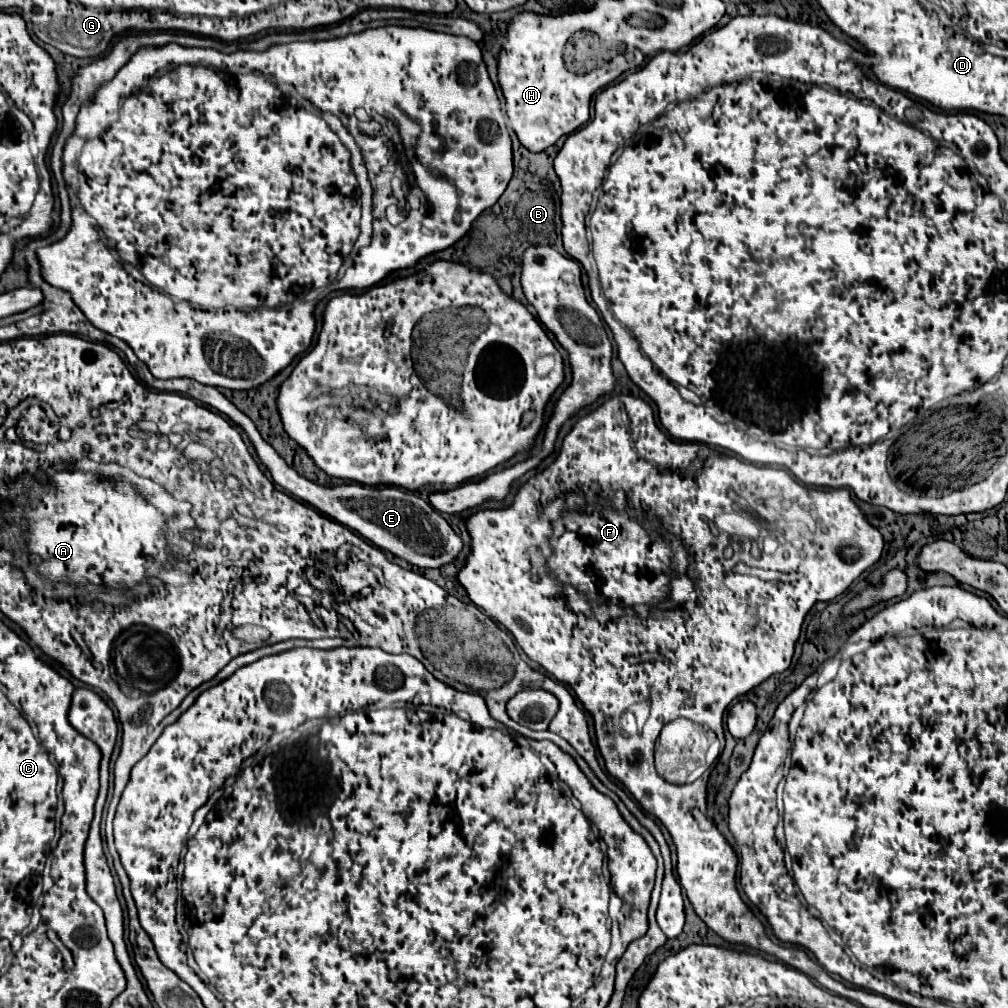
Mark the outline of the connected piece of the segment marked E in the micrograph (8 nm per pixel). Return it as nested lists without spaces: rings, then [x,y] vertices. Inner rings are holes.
[[[137,358],[137,362],[145,370],[145,384],[147,386],[151,386],[155,390],[163,390],[163,392],[187,394],[189,398],[193,398],[193,400],[197,400],[205,406],[217,408],[221,414],[231,418],[237,426],[243,428],[245,434],[249,434],[247,438],[251,440],[259,460],[263,462],[263,466],[271,472],[271,478],[275,480],[275,484],[279,484],[291,496],[311,504],[315,510],[319,510],[323,514],[331,514],[331,518],[335,518],[343,526],[351,528],[353,532],[357,532],[365,540],[373,542],[377,548],[387,550],[393,556],[397,556],[397,558],[401,558],[401,560],[405,560],[413,566],[419,566],[419,568],[441,568],[441,566],[453,564],[457,560],[457,556],[461,554],[463,540],[453,532],[449,522],[429,502],[425,502],[421,496],[417,496],[413,492],[405,492],[401,488],[365,488],[361,484],[345,484],[345,486],[325,488],[325,486],[313,484],[307,478],[299,476],[291,466],[287,466],[285,460],[273,450],[273,446],[267,444],[261,438],[259,430],[249,420],[249,416],[245,416],[235,404],[231,404],[217,388],[199,384],[197,380],[191,380],[191,378],[159,380],[151,374],[151,370],[145,366],[145,362],[141,362],[139,358]]]

